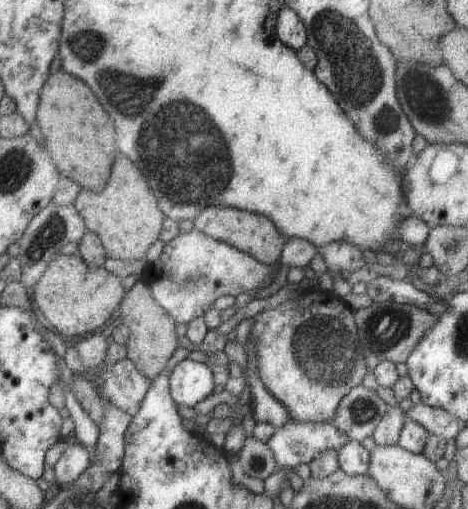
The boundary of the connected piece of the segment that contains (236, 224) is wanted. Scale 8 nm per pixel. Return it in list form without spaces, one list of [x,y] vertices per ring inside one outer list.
[[[207,207],[203,208],[203,212],[192,220],[193,229],[200,231],[204,235],[208,235],[216,241],[221,241],[231,245],[233,248],[239,249],[250,255],[264,265],[272,265],[279,260],[282,246],[286,238],[278,231],[278,228],[269,220],[269,217],[242,211],[234,208]]]

